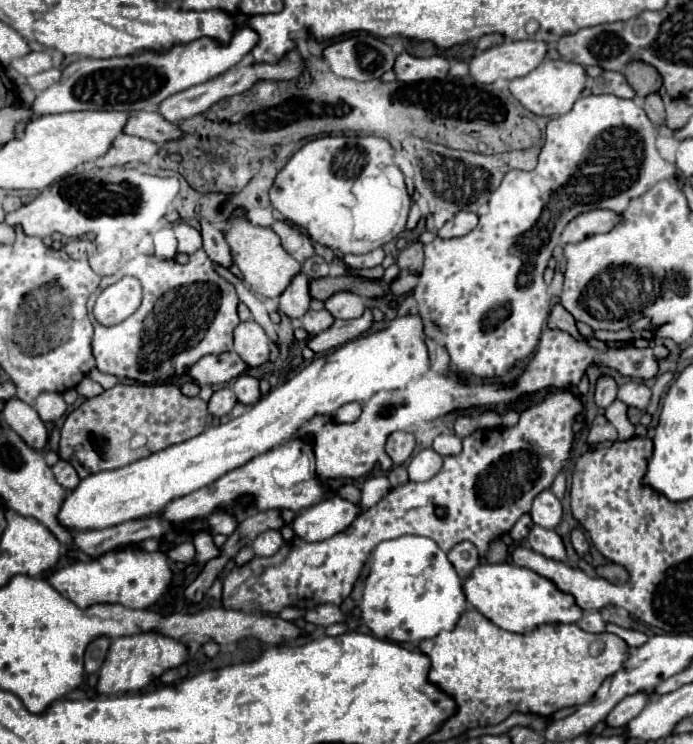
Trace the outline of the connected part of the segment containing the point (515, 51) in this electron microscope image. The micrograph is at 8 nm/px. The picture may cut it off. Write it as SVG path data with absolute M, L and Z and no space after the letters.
M514 40L492 46L470 61L470 76L482 84L492 84L498 78L512 80L530 74L548 52L546 42Z

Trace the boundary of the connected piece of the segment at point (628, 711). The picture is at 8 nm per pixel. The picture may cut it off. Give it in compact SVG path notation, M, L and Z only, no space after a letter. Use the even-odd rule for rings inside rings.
M638 692L638 694L632 694L628 698L624 698L608 716L606 716L606 724L610 728L624 728L632 718L636 718L642 708L646 706L648 702L648 692Z

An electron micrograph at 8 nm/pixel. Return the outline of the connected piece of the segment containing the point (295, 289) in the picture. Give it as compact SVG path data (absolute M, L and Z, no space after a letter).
M296 274L294 280L288 284L284 294L278 298L280 310L288 318L302 318L310 308L310 294L308 294L308 280L304 274Z

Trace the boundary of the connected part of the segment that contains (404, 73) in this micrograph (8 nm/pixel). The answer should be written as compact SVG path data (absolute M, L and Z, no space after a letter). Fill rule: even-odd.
M402 52L396 56L394 72L396 78L402 82L418 82L418 80L432 80L432 78L444 78L450 70L450 62L442 56L430 56L430 58L416 58L408 52Z

